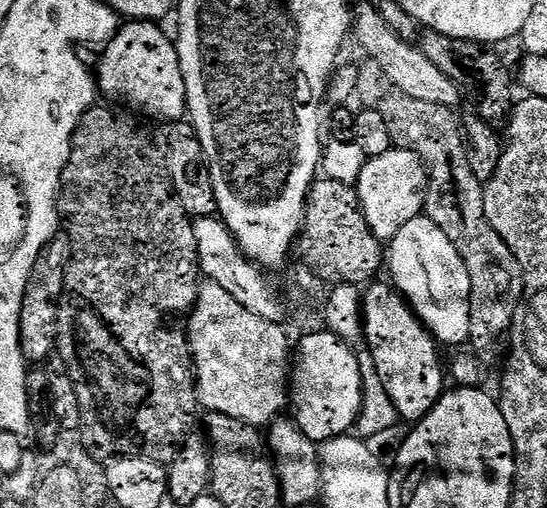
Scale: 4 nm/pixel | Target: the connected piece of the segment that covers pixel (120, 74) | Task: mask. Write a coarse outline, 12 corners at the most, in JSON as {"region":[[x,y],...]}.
{"region":[[124,23],[97,88],[151,122],[188,115],[175,40]]}

